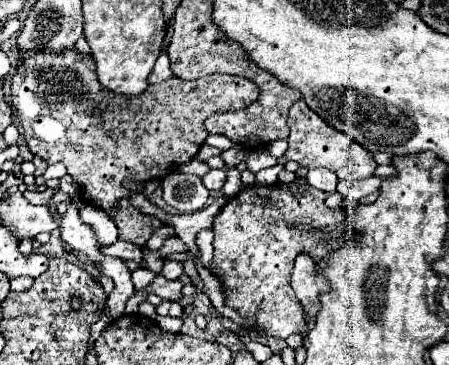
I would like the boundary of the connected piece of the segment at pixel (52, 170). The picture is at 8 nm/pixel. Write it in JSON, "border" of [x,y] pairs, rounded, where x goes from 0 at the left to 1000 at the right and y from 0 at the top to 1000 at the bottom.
{"border":[[[120,449],[120,455],[107,455],[102,460],[102,471],[94,477],[94,482],[85,482],[80,488],[80,504],[89,510],[89,504],[98,504],[102,493],[111,493],[111,488],[138,488],[147,477],[147,460],[138,455],[138,449]]]}

